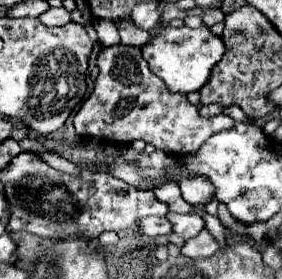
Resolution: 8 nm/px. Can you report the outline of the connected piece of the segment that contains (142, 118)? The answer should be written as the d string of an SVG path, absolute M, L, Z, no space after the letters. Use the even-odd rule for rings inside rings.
M109 46L97 56L99 76L93 94L83 102L75 114L75 132L79 136L105 138L117 144L145 140L167 154L185 156L195 152L209 136L231 130L235 120L227 114L201 116L197 106L189 104L183 94L171 94L167 86L149 70L137 46Z

